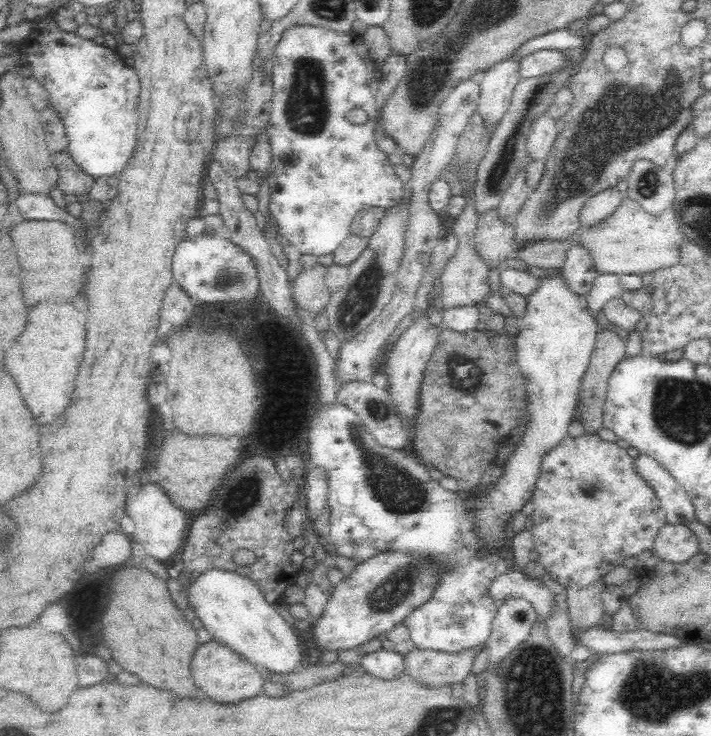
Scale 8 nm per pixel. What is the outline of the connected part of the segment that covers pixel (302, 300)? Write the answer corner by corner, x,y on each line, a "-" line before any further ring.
317,263
312,268
303,269
292,284
293,299
312,316
324,312
330,300
332,292
325,281
327,272
326,266

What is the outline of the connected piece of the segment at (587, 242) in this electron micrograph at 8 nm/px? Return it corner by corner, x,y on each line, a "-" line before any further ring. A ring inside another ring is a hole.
624,195
618,209
594,226
579,226
574,241
586,249
600,274
647,274
667,268
679,262
678,244
684,240
684,232
676,222
674,208
666,208
662,214
648,214
638,201

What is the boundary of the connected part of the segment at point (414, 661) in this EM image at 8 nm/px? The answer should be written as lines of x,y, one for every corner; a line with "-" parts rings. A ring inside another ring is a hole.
487,643
456,653
416,649
405,654
408,675
417,684
433,689
462,684
471,673
474,658

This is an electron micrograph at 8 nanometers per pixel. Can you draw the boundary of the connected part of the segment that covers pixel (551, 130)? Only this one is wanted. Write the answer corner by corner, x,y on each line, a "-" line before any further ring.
547,112
538,114
532,122
527,139
527,151
531,155
531,161
545,161
556,141
556,136
557,120
548,116

